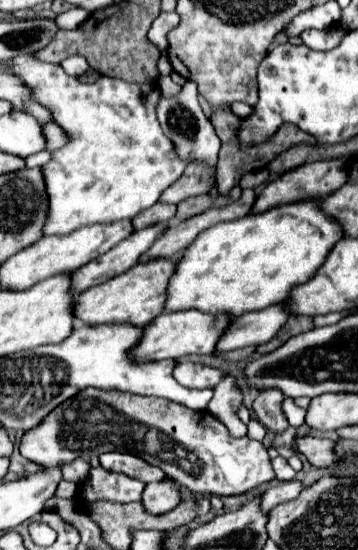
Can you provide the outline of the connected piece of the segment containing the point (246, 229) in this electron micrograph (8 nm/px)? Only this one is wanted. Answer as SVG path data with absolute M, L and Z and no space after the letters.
M318 200L286 204L262 214L212 226L182 252L166 288L164 312L200 310L238 318L282 302L290 288L310 280L332 246L342 238L340 226L320 210Z

